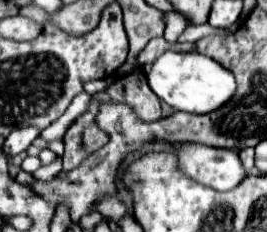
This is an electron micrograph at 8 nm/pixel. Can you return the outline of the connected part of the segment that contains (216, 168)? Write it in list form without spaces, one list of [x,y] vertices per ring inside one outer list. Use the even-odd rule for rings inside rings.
[[[177,145],[179,167],[185,169],[189,177],[197,179],[199,183],[215,189],[215,191],[231,191],[247,177],[247,171],[239,159],[239,153],[233,149],[215,149],[215,147],[201,147],[201,145]]]

